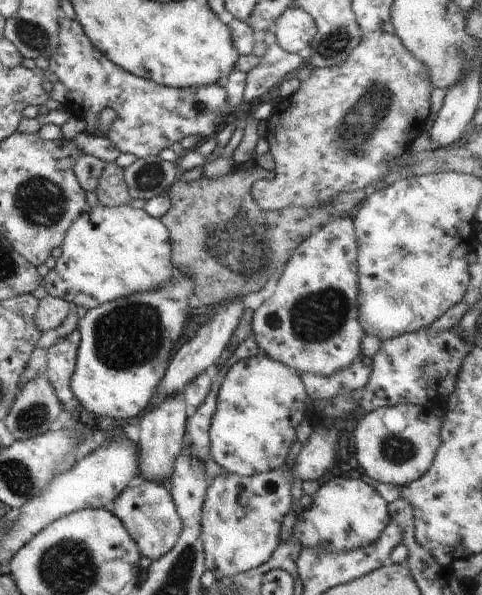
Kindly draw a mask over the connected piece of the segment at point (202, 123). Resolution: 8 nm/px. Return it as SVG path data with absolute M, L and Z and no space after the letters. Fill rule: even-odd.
M61 16L59 22L59 51L49 58L48 76L52 82L66 87L66 110L86 122L88 134L96 128L98 115L104 108L112 108L118 115L106 138L110 139L120 152L130 152L138 159L158 155L160 150L170 148L174 142L180 142L186 136L199 136L207 140L221 130L226 124L225 117L228 111L228 95L223 82L210 83L206 86L169 87L136 76L121 66L114 64L105 54L94 48L91 40L86 36L85 30L76 19Z

